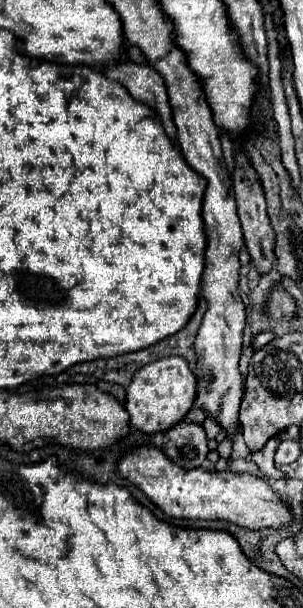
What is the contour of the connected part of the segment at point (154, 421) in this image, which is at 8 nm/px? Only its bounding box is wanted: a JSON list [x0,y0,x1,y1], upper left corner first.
[125,356,195,432]

